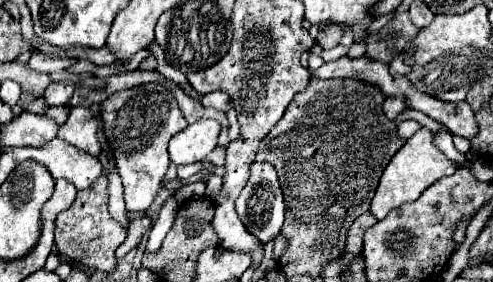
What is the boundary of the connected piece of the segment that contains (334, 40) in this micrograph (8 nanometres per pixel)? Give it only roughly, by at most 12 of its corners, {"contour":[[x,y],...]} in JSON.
{"contour":[[327,26],[319,32],[317,44],[333,48],[343,34],[341,26]]}

